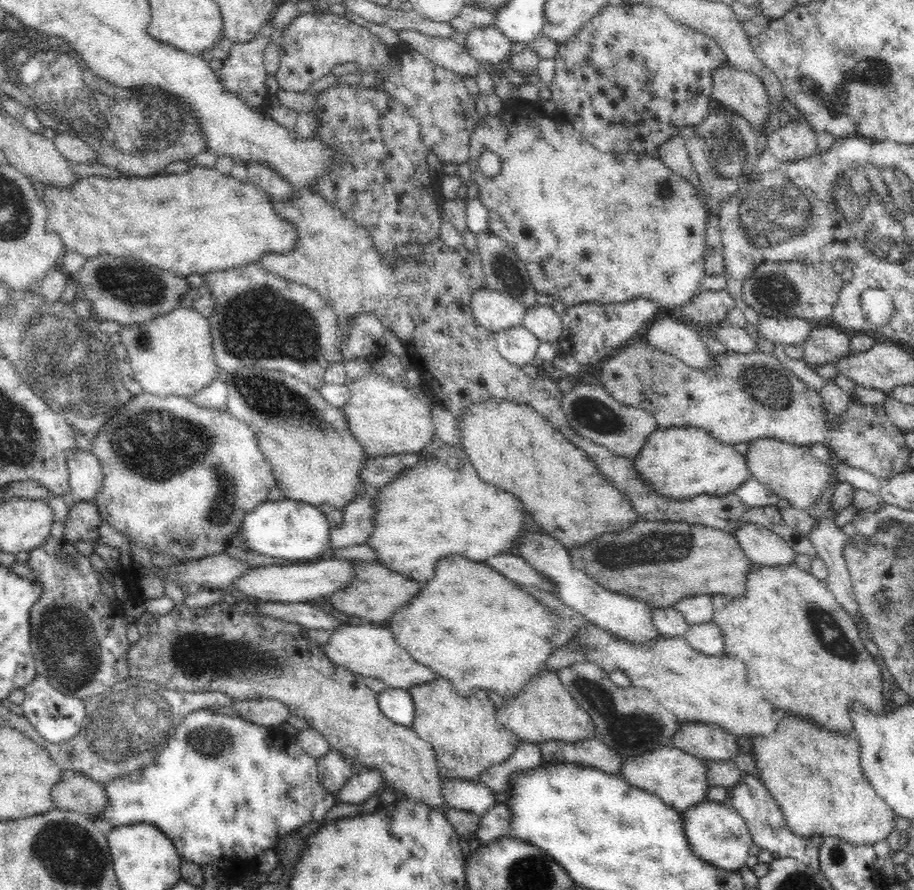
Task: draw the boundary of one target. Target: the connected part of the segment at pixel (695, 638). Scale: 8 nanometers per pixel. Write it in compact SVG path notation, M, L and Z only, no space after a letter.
M712 621L691 625L683 640L686 640L692 649L699 650L707 656L722 656L727 650L722 629Z

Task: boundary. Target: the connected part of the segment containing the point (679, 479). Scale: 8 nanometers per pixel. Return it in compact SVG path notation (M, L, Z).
M692 425L652 431L632 461L639 476L668 497L724 496L752 478L746 456L738 454L730 444L716 440L706 429Z

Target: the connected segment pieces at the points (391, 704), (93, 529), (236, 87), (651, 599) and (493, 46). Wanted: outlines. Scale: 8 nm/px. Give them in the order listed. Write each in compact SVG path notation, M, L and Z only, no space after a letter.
M386 689L378 694L380 710L396 724L410 727L415 717L414 701L407 689Z
M91 501L77 502L69 508L64 524L64 539L68 543L95 542L102 522L98 505Z
M272 18L264 23L253 40L246 43L234 42L230 55L222 60L223 66L217 71L220 76L219 80L222 81L223 88L226 88L228 93L234 93L236 97L244 98L244 101L263 112L268 110L268 98L270 97L267 88L268 75L264 67L264 51L270 42L271 34L275 32L271 22Z
M646 521L636 524L632 532L620 532L616 536L604 535L599 541L587 547L569 550L574 568L591 577L598 585L636 600L647 601L654 607L668 608L679 600L694 595L726 595L732 598L743 598L747 592L748 575L754 567L754 561L740 546L739 538L719 529L707 528L687 523L670 523Z
M488 26L470 30L464 47L480 65L498 65L511 58L509 54L514 43L498 28Z

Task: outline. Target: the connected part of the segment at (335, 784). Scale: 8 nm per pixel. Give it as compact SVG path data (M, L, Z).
M334 749L327 752L317 764L319 781L325 790L335 796L345 786L345 782L353 775L354 769L345 757Z

